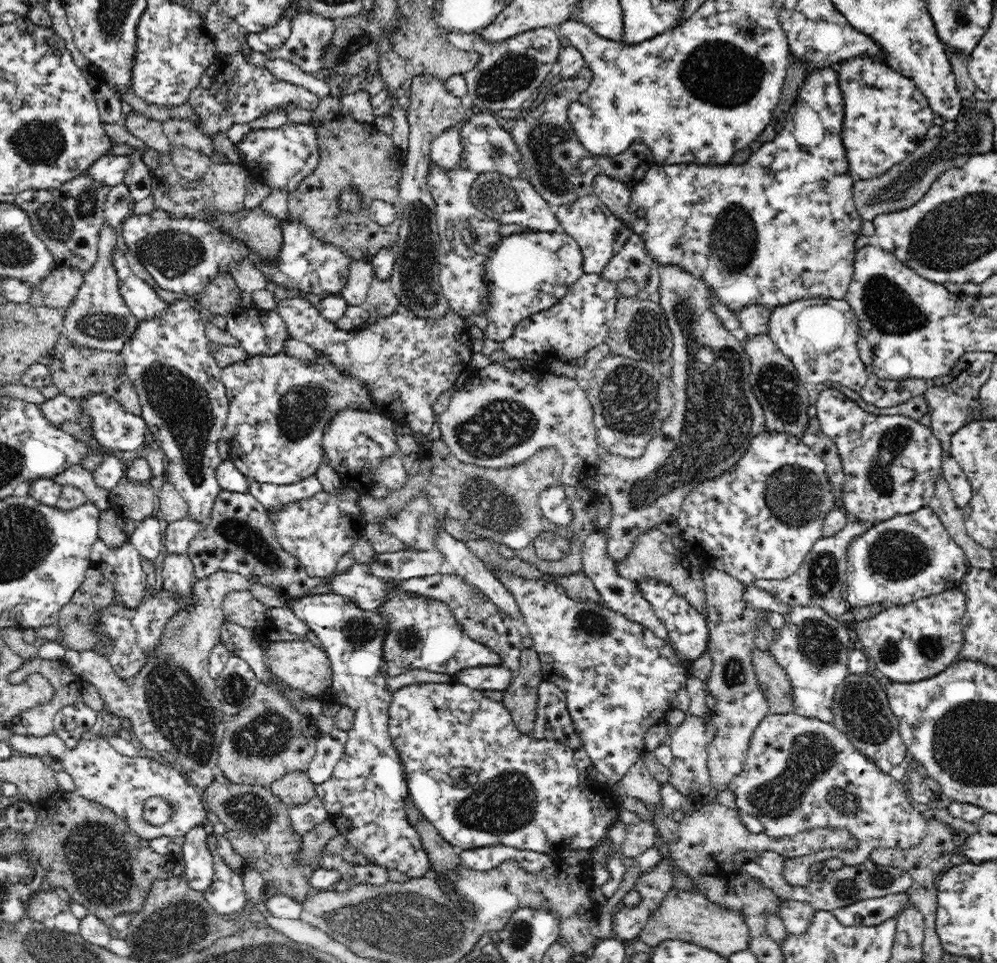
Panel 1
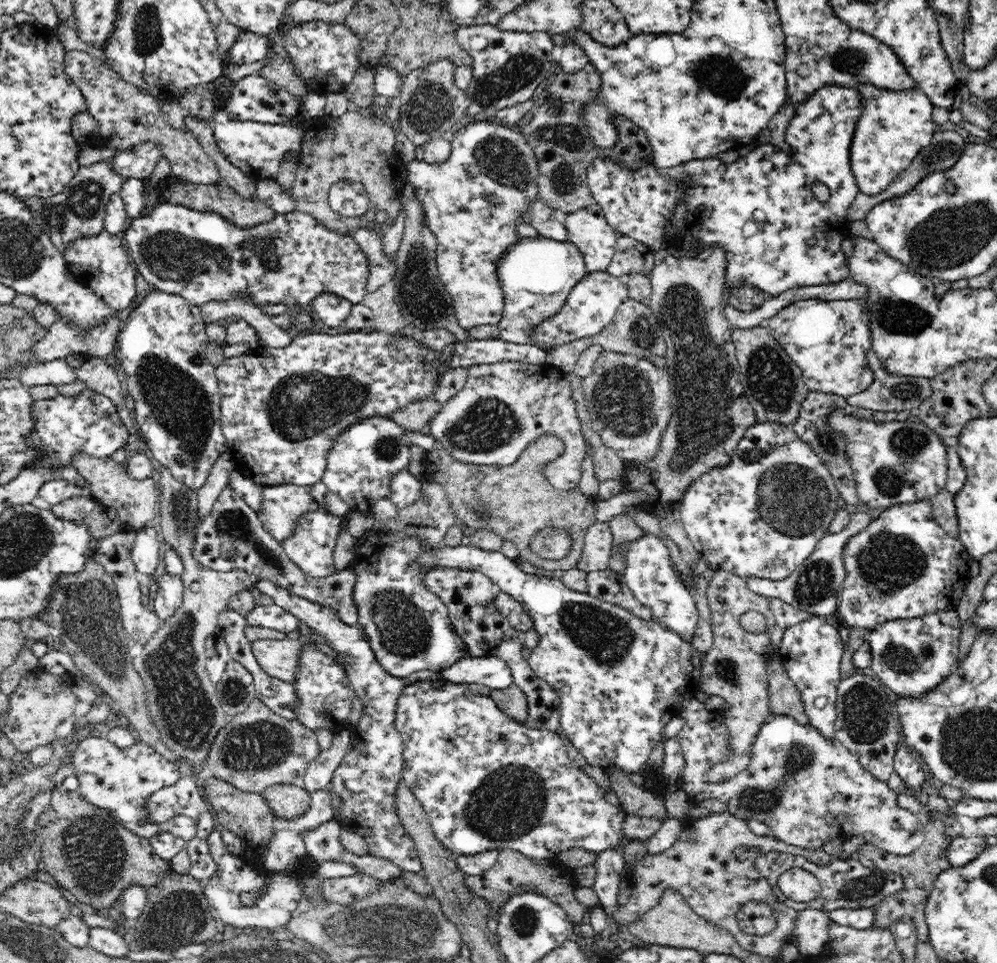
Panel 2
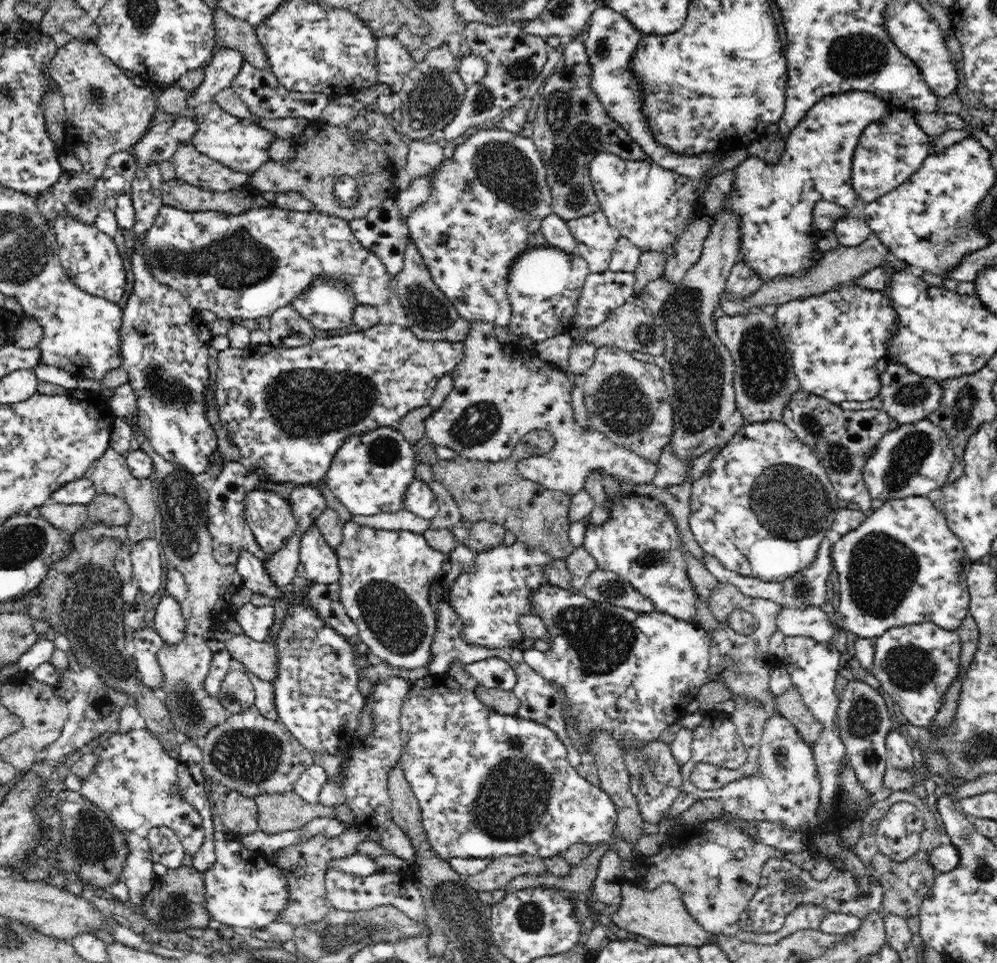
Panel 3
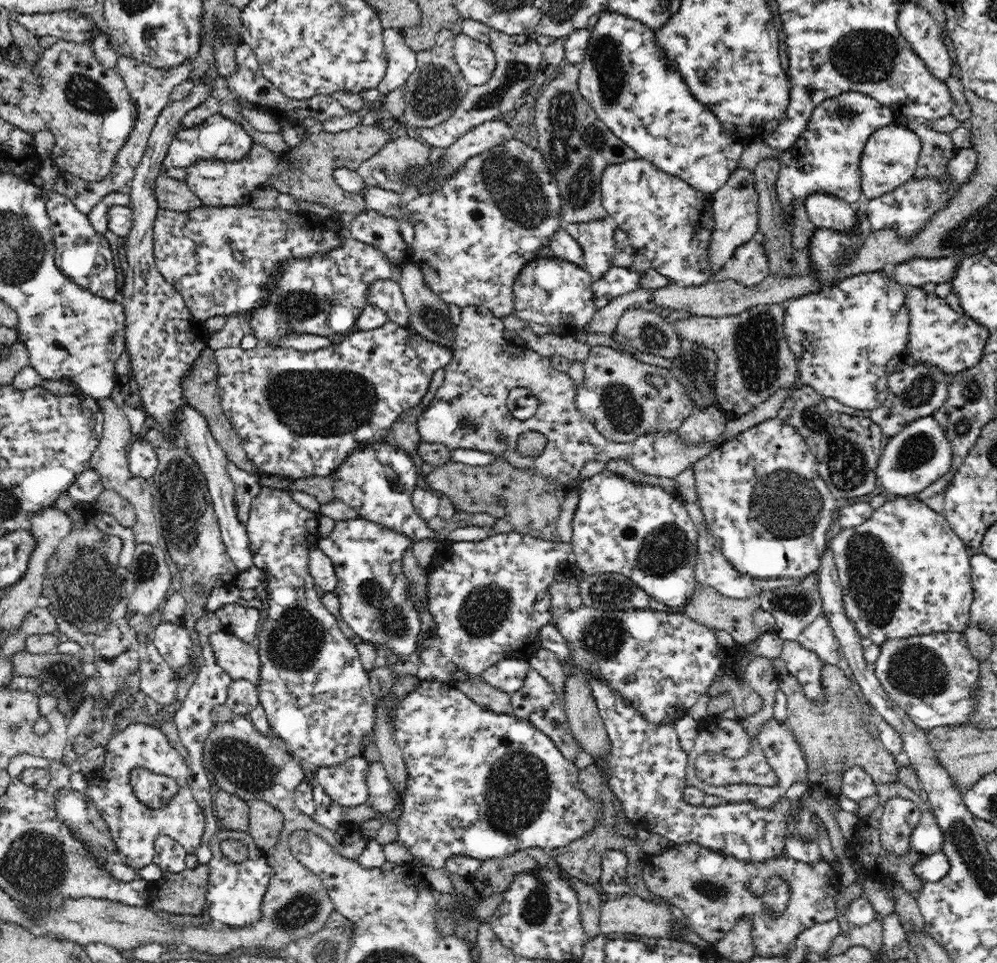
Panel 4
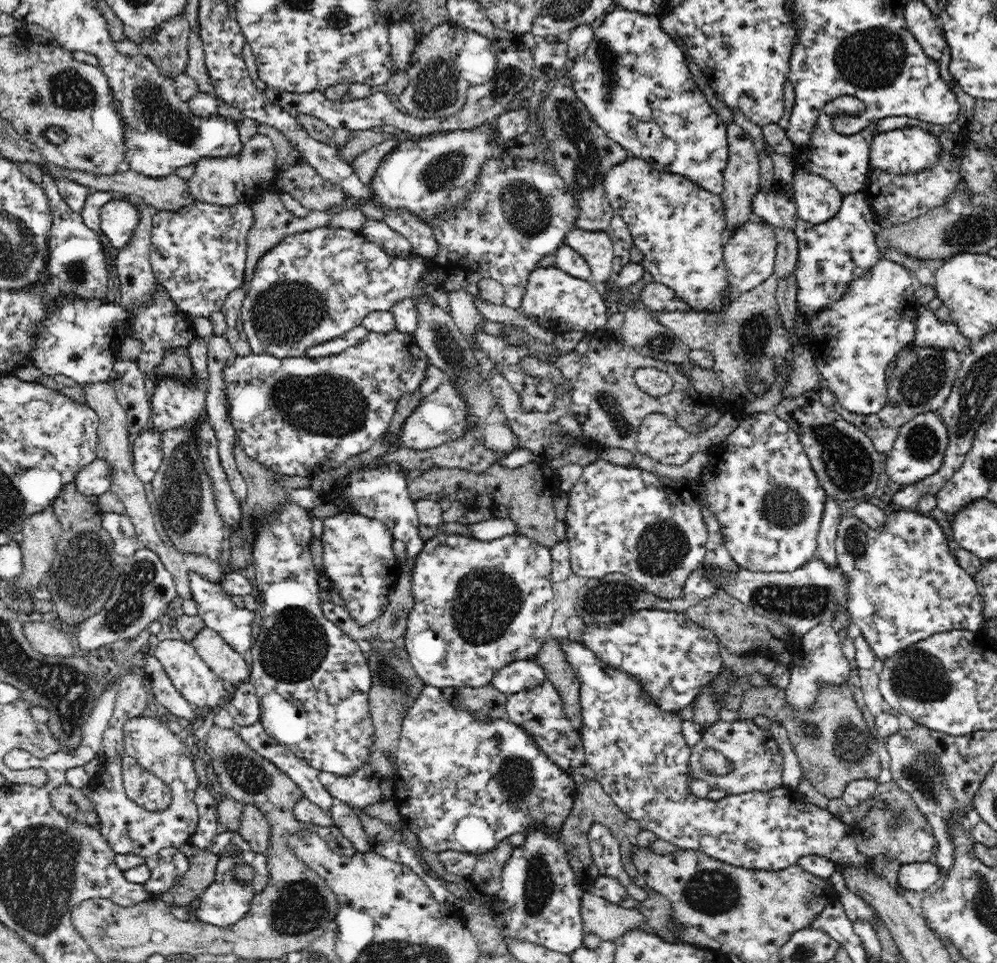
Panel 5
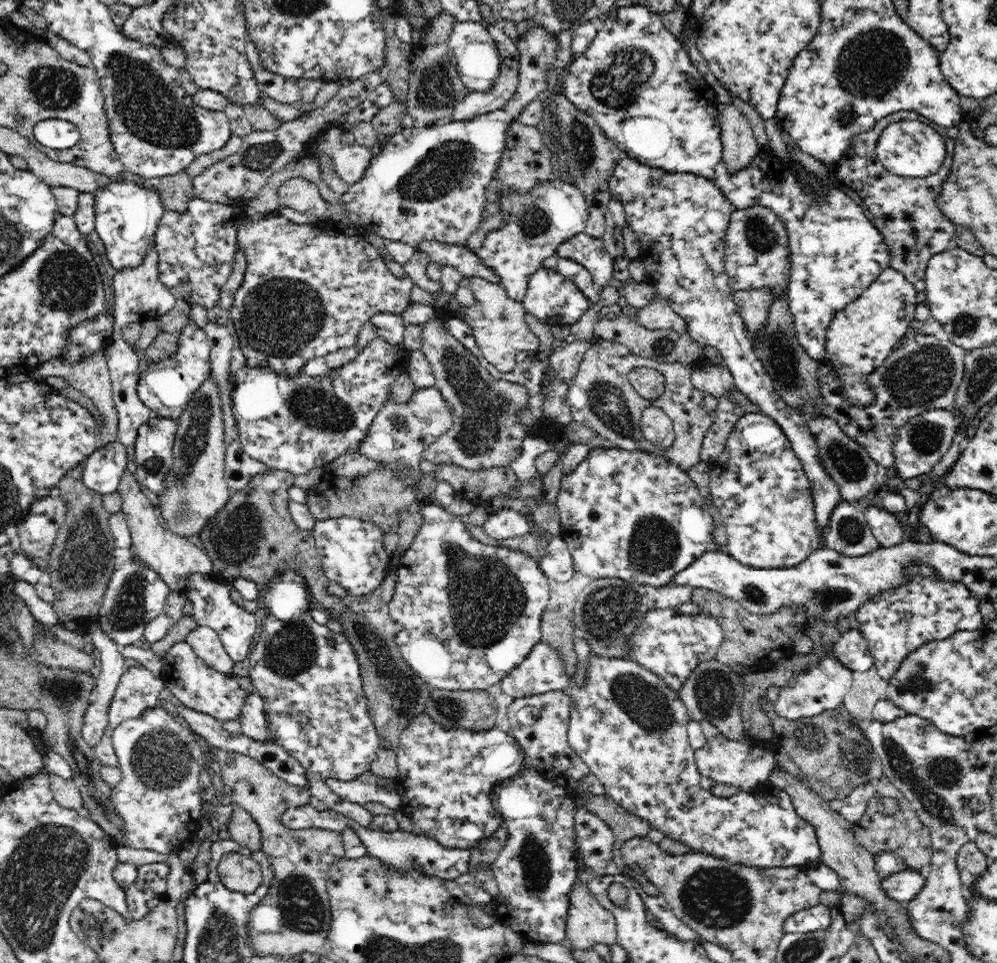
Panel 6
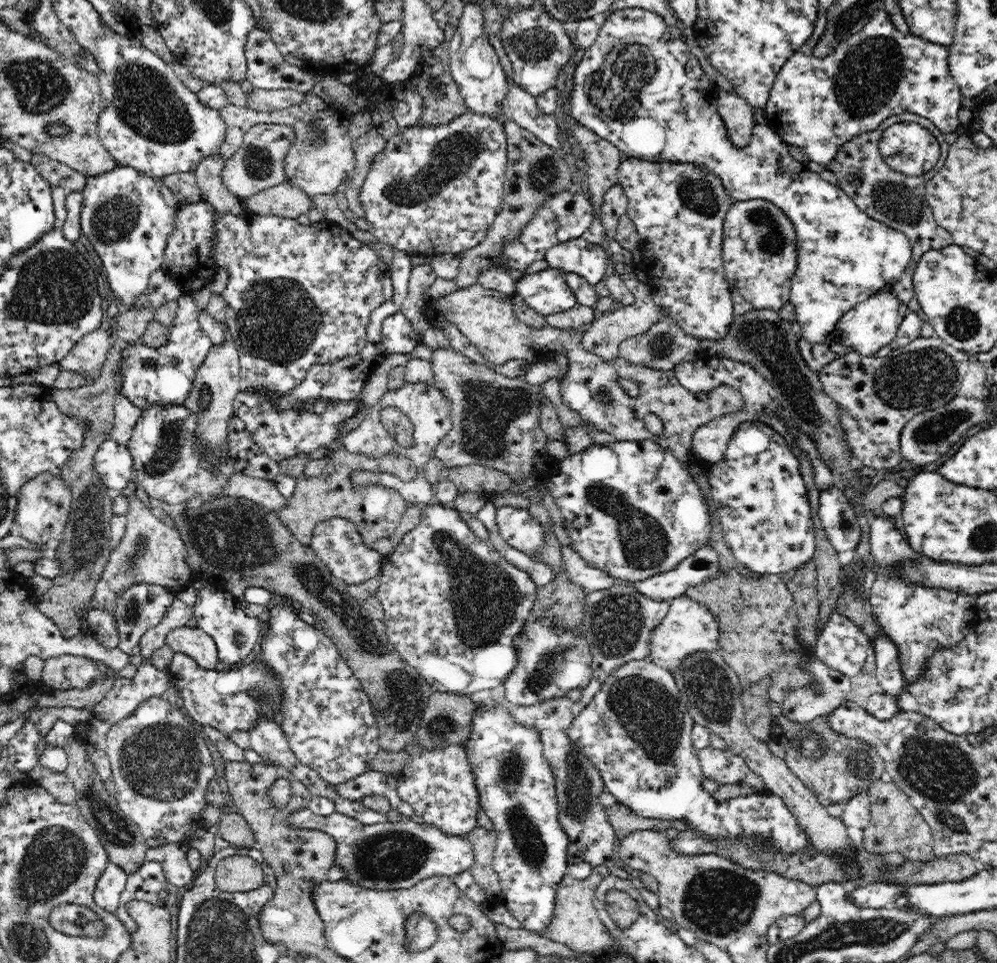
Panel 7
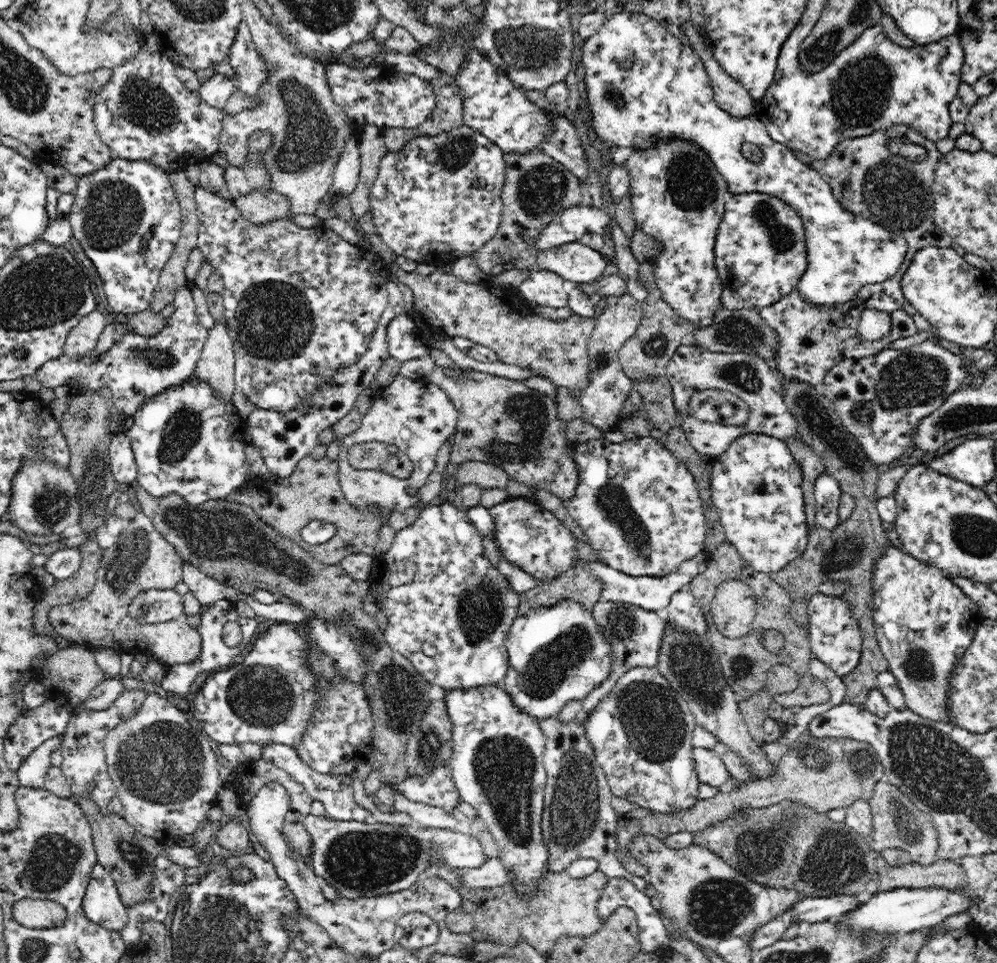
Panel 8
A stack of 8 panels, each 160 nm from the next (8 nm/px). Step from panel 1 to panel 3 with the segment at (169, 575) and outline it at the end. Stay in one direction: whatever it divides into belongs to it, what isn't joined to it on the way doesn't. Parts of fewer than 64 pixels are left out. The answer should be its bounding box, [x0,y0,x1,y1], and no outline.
[153,591,185,644]

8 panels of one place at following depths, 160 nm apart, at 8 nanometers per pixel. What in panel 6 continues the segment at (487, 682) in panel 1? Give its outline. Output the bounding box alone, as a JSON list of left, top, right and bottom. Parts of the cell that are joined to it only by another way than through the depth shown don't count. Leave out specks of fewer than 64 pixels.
[500,640,573,699]

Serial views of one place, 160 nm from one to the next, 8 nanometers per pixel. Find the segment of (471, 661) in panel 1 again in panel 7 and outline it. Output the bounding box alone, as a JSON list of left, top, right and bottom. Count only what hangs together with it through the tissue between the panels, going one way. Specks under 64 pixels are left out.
[310,517,384,584]

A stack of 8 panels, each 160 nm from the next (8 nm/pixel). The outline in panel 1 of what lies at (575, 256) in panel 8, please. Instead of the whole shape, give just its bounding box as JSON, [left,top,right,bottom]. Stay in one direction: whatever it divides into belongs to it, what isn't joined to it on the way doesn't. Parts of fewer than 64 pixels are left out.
[553,194,634,274]

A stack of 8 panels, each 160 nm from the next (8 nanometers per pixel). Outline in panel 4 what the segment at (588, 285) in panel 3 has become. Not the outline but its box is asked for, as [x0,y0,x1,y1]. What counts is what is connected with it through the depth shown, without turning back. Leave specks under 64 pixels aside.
[591,265,641,308]

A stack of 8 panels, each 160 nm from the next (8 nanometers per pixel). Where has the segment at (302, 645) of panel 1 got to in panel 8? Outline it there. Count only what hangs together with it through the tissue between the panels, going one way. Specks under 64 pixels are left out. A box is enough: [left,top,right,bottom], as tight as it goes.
[48,510,202,665]

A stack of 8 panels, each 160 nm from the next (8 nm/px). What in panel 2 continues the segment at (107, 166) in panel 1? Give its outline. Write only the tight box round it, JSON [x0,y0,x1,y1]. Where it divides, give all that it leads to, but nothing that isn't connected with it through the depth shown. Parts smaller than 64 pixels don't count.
[111,141,163,180]

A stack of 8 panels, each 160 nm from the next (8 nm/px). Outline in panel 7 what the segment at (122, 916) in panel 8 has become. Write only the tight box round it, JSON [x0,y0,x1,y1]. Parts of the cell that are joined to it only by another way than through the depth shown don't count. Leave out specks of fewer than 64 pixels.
[93,863,128,914]

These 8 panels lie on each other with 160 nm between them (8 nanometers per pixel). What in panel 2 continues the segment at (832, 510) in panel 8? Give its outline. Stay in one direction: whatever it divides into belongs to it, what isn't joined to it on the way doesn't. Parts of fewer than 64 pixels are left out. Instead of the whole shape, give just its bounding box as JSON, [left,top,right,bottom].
[837,501,970,630]

